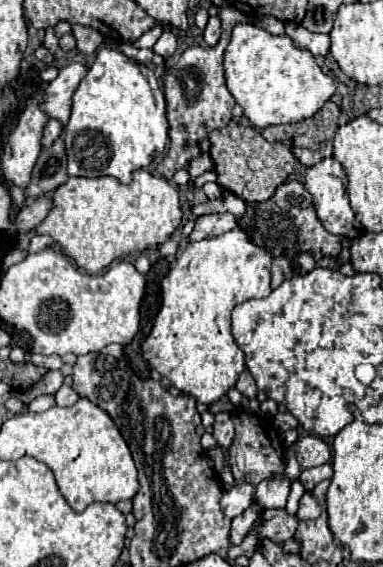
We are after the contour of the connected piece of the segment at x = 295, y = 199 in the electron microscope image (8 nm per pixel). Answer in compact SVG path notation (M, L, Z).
M285 180L273 194L273 198L257 204L249 204L247 212L237 218L239 228L249 234L251 242L265 248L273 258L275 256L287 256L291 258L297 252L309 252L315 258L337 258L341 252L341 236L329 234L323 224L319 222L311 194L305 190L305 186L297 180Z

